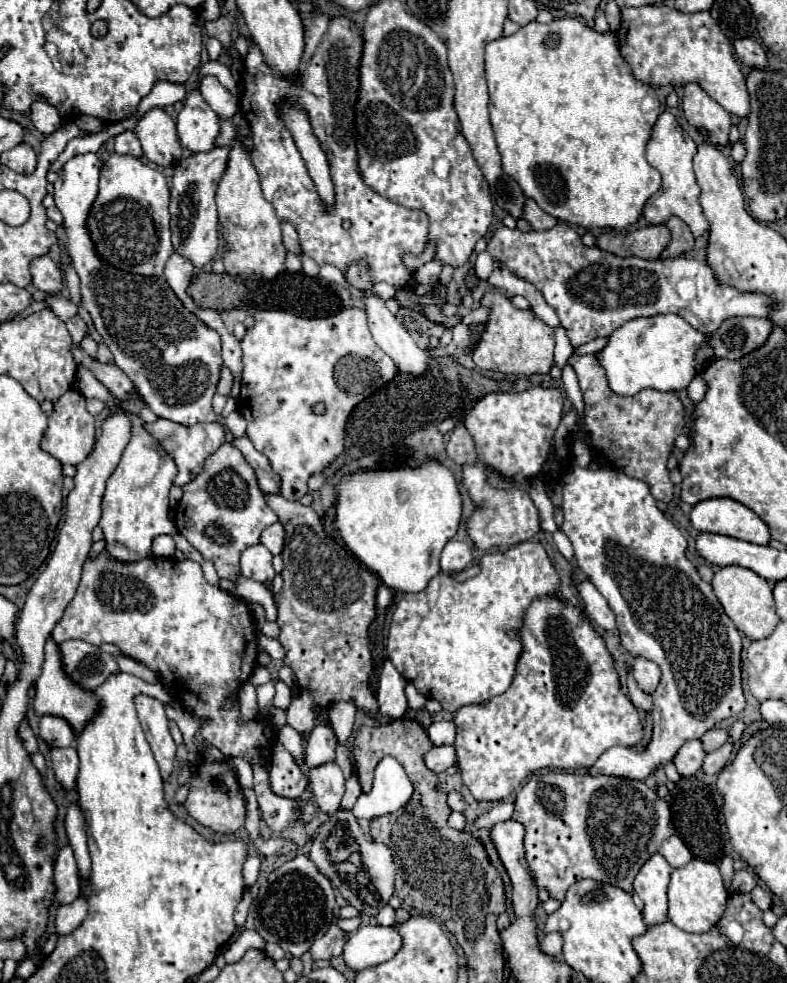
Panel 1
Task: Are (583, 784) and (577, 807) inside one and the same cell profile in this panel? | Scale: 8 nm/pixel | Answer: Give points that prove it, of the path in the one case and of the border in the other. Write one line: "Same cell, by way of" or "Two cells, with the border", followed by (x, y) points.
Same cell, by way of (586, 795)

